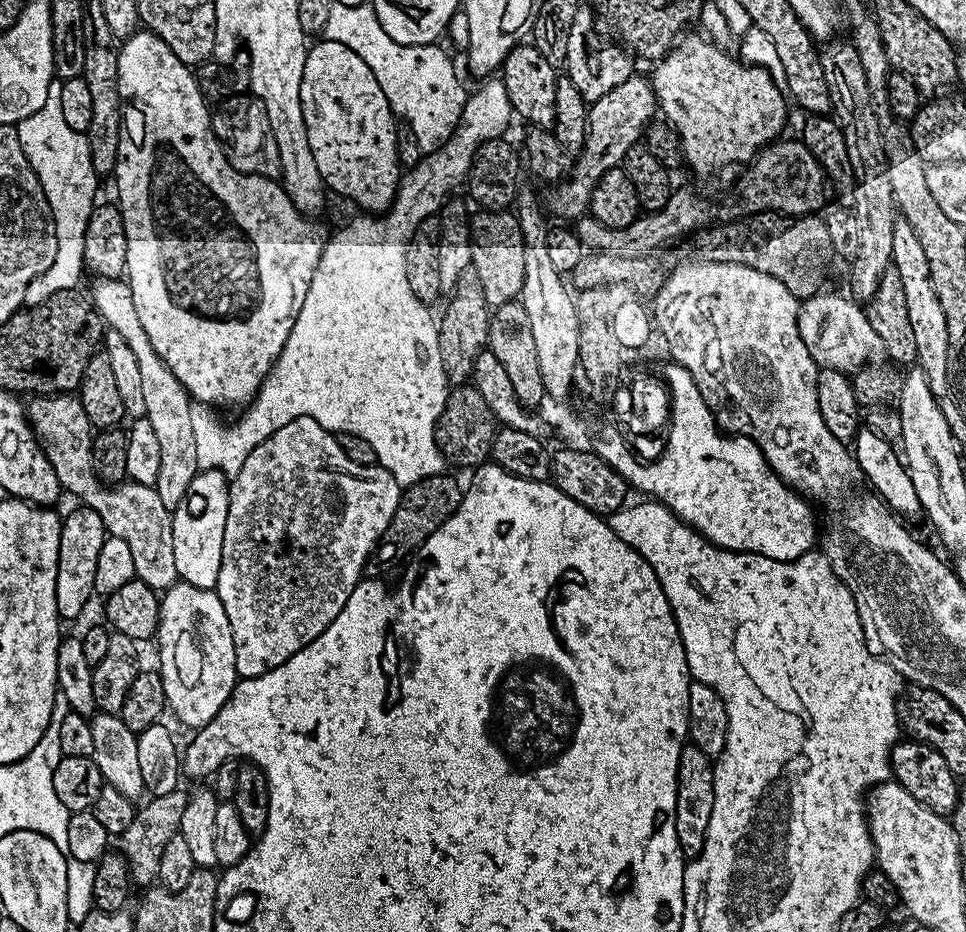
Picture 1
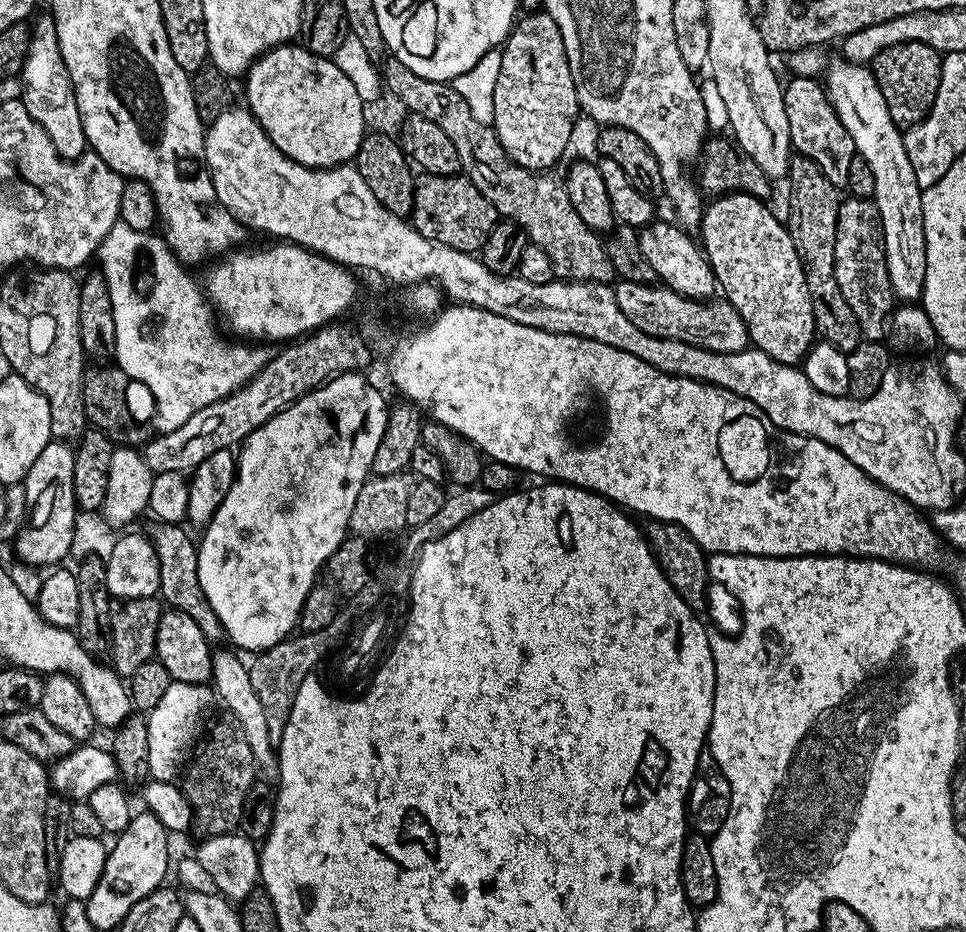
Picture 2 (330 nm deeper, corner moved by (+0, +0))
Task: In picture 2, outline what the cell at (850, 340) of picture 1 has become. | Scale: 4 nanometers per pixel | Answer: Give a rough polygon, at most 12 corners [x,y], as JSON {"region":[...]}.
{"region":[[620,280],[622,314],[646,334],[722,354],[749,347],[738,310],[656,282]]}

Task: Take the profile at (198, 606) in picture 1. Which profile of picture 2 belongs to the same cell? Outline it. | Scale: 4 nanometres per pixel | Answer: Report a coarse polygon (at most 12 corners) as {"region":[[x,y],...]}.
{"region":[[172,680],[146,716],[148,774],[175,781],[214,692]]}

